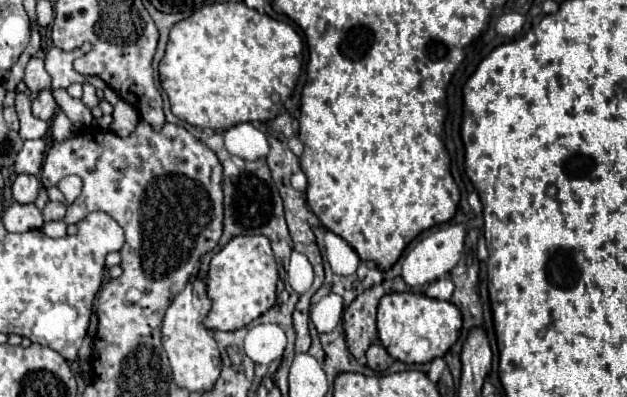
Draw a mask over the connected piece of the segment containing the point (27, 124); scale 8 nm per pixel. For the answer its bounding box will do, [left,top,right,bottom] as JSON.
[16,94,48,140]

